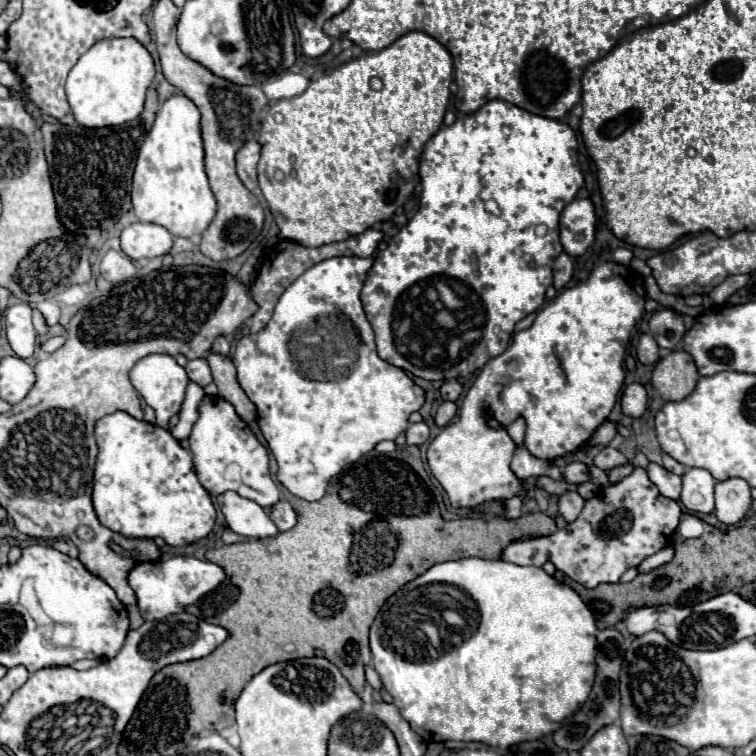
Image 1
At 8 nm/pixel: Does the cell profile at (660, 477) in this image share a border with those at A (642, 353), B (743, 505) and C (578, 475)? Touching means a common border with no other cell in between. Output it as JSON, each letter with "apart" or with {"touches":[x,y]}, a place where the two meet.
{"A":"apart","B":"apart","C":"apart"}

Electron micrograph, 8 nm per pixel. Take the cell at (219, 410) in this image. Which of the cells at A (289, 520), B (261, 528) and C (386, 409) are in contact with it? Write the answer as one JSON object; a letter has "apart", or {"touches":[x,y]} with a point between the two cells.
{"A":{"touches":[275,504]},"B":{"touches":[243,497]},"C":{"touches":[275,479]}}

